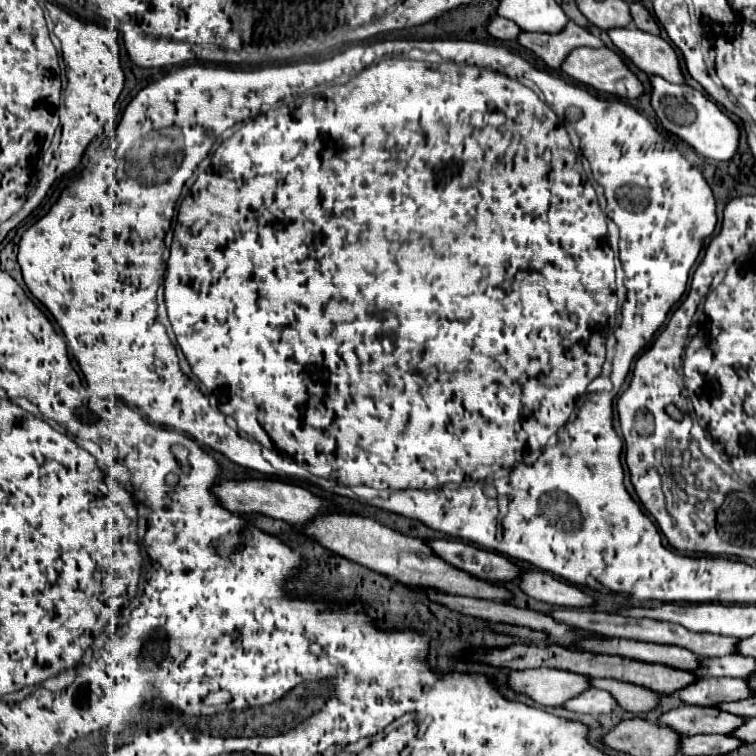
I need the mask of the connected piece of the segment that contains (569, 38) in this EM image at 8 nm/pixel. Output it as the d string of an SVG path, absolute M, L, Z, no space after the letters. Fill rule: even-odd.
M568 21L560 33L540 33L522 31L518 36L519 44L532 52L546 66L553 70L560 69L560 63L566 59L568 51L574 47L602 47L604 43L578 27L574 21Z

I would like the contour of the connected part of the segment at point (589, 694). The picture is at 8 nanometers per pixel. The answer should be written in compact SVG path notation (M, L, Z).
M588 687L580 695L568 699L566 703L562 703L562 707L568 709L568 711L574 711L574 713L600 715L600 713L614 711L616 709L616 701L612 699L612 695L608 695L608 691L600 691L600 689Z

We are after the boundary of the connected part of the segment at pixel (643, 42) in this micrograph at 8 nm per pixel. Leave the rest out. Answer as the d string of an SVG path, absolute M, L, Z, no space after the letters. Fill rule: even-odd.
M620 27L608 29L608 37L640 71L660 75L672 83L684 83L676 51L660 35L652 35L636 27Z

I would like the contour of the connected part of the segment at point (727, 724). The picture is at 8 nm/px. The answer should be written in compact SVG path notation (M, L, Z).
M680 705L672 711L666 711L658 717L660 725L670 727L682 737L698 735L698 733L730 733L740 727L744 719L738 715L728 715L724 711L716 711L714 707L688 707Z

